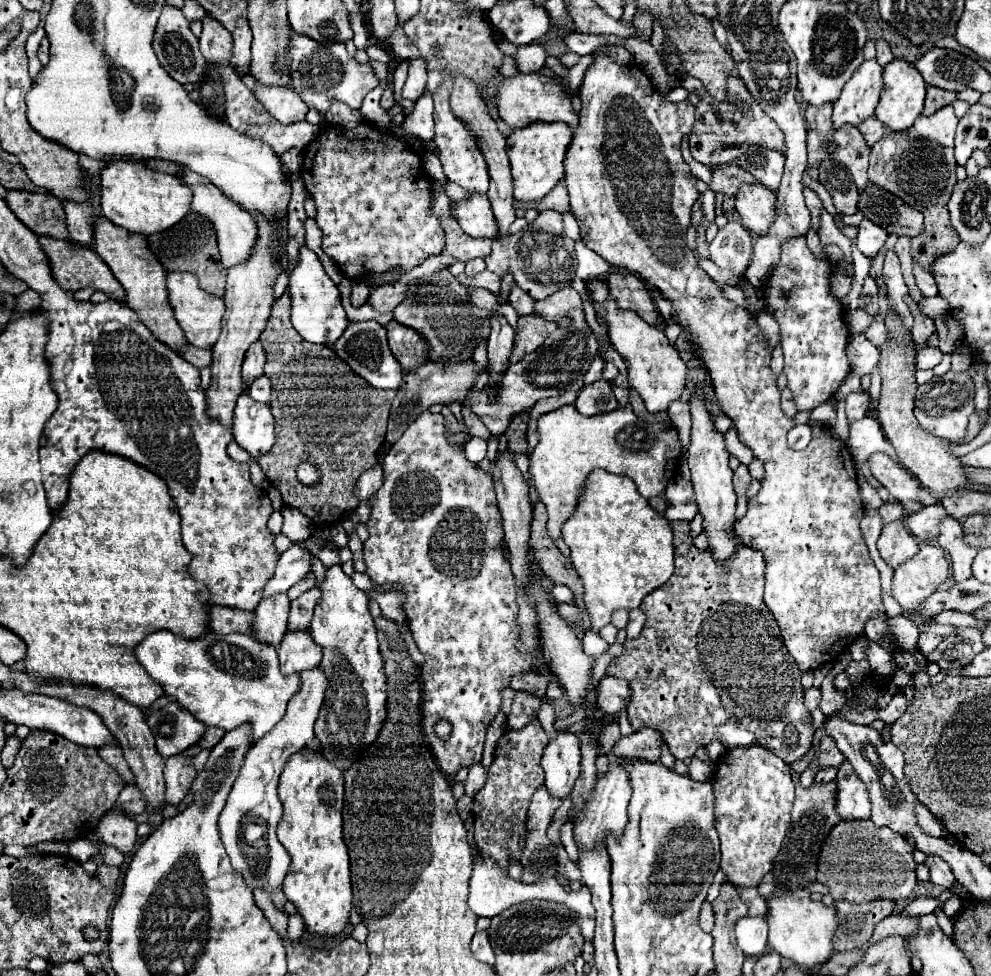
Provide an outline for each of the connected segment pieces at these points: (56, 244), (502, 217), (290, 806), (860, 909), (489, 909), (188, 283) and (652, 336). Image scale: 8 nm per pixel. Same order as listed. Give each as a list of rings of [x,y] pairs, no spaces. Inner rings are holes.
[[[44,236],[40,238],[40,244],[42,244],[42,248],[46,250],[46,254],[50,258],[50,266],[52,266],[52,274],[54,274],[56,282],[64,290],[76,292],[76,290],[92,286],[94,290],[108,294],[112,300],[126,302],[122,284],[114,278],[114,274],[110,272],[110,268],[96,256],[96,252],[92,248],[80,248],[80,246],[76,246],[76,244],[68,242],[68,240],[54,240],[54,238],[44,238]]]
[[[456,76],[454,78],[454,88],[452,88],[452,94],[450,94],[450,108],[452,112],[464,120],[464,124],[468,126],[468,130],[472,130],[474,138],[478,140],[478,148],[486,160],[486,166],[488,166],[488,174],[490,174],[490,190],[488,190],[488,198],[492,202],[492,210],[494,210],[494,216],[500,224],[500,236],[508,234],[508,228],[510,224],[516,220],[516,214],[514,214],[514,206],[512,206],[512,176],[510,176],[510,162],[508,162],[508,154],[506,154],[506,138],[502,136],[502,132],[498,130],[498,124],[496,120],[490,116],[488,112],[488,106],[486,102],[480,98],[480,92],[476,88],[476,84],[472,84],[470,78],[466,76]]]
[[[308,748],[296,752],[280,774],[278,798],[284,806],[282,820],[278,824],[278,840],[290,854],[290,868],[284,878],[284,894],[296,906],[298,914],[304,918],[306,930],[318,936],[340,936],[348,924],[352,910],[352,884],[350,884],[350,864],[346,844],[342,840],[342,806],[344,806],[344,774],[324,760],[320,752]]]
[[[872,900],[862,904],[850,902],[836,902],[838,908],[838,952],[864,948],[874,932],[874,926],[890,916],[896,908],[894,900]]]
[[[474,854],[474,870],[472,870],[472,878],[470,878],[470,898],[468,898],[468,906],[472,908],[472,912],[476,916],[484,916],[484,918],[496,918],[498,914],[502,914],[506,908],[526,902],[526,900],[550,900],[550,902],[560,902],[560,904],[568,904],[568,908],[572,908],[574,912],[578,912],[578,920],[580,920],[580,928],[586,940],[592,940],[592,932],[594,932],[594,908],[592,908],[592,896],[588,892],[586,886],[582,886],[578,892],[566,892],[556,878],[548,878],[542,880],[540,884],[518,884],[514,878],[510,878],[506,872],[502,872],[500,868],[496,868],[496,860],[482,856],[482,854]]]
[[[168,272],[166,274],[168,302],[174,310],[174,318],[184,330],[188,342],[198,348],[212,348],[220,336],[220,320],[224,316],[224,300],[204,292],[198,284],[198,278],[188,272]]]
[[[598,276],[598,278],[588,278],[584,280],[588,296],[594,304],[596,314],[602,316],[602,320],[608,326],[608,338],[612,348],[622,356],[622,360],[628,364],[628,378],[630,378],[630,388],[636,390],[648,412],[660,412],[670,406],[670,402],[678,400],[682,396],[684,384],[686,384],[686,364],[678,356],[676,348],[668,342],[662,330],[656,326],[648,326],[636,312],[632,310],[620,310],[616,300],[612,300],[610,290],[608,290],[608,278]]]

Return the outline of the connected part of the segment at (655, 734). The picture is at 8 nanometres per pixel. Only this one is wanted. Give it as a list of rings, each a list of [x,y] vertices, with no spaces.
[[[644,728],[640,732],[634,732],[632,736],[622,736],[618,744],[612,748],[614,756],[626,756],[626,758],[642,758],[650,762],[658,762],[662,756],[662,732]]]

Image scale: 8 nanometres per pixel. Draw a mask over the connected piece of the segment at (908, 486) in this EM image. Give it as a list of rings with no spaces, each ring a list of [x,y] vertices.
[[[874,454],[870,458],[870,470],[874,478],[890,492],[890,496],[904,506],[906,516],[916,514],[918,510],[924,508],[924,504],[918,500],[918,490],[920,482],[898,462],[894,462],[888,454]]]

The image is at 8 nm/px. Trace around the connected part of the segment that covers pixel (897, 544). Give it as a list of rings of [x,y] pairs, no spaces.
[[[896,520],[892,524],[886,524],[882,528],[882,534],[878,538],[878,552],[882,560],[892,566],[894,570],[906,562],[912,554],[916,554],[920,548],[918,540],[908,532],[902,520]]]

